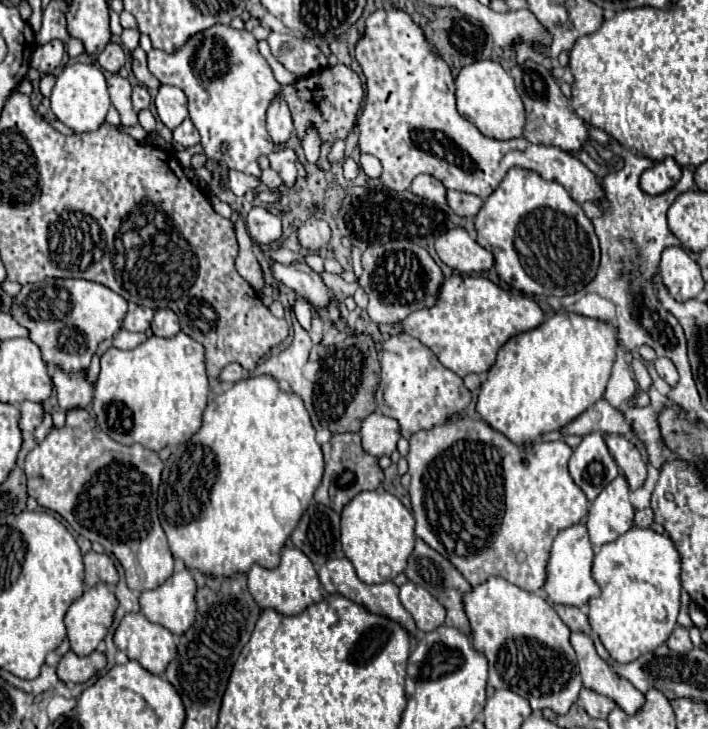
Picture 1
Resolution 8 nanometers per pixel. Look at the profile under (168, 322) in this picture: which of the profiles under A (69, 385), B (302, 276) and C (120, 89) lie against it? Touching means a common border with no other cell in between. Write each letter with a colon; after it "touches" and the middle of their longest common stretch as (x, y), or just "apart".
A: apart
B: apart
C: apart

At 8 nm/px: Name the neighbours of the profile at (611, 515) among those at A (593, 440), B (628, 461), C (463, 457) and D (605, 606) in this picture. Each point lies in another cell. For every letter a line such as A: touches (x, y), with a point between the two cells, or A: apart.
A: touches (603, 488)
B: touches (626, 480)
C: touches (587, 513)
D: touches (616, 539)

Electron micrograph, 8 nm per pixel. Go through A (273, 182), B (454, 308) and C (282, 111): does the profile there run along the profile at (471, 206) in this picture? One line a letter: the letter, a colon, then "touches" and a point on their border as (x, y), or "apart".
A: apart
B: apart
C: apart

